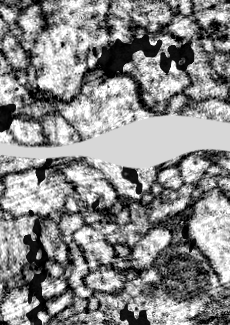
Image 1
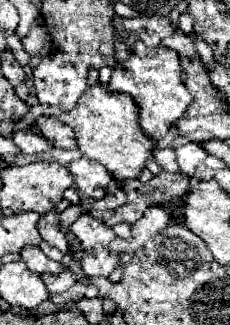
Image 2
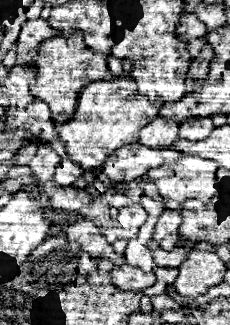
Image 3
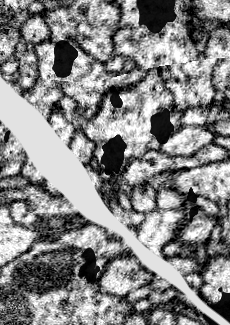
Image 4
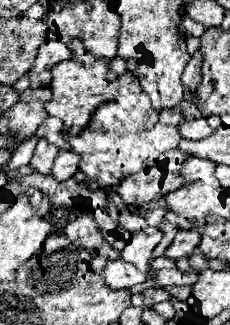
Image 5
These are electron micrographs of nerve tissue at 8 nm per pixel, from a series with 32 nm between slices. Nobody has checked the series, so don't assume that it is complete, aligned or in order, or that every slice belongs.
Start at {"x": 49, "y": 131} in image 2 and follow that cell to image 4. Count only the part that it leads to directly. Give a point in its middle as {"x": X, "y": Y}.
{"x": 186, "y": 142}

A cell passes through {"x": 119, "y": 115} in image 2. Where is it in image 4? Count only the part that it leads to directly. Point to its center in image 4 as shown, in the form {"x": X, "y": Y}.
{"x": 127, "y": 125}

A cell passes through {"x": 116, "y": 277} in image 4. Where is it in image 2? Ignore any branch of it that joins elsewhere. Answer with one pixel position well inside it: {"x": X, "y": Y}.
{"x": 100, "y": 264}

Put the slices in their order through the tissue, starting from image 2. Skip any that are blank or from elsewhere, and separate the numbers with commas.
2, 1, 3, 5, 4

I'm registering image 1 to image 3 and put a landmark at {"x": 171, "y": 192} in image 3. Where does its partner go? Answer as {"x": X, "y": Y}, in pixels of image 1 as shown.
{"x": 50, "y": 206}

